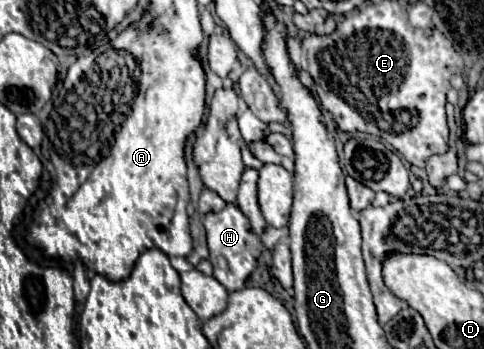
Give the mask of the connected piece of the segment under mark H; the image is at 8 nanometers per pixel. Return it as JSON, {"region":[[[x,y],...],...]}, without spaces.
{"region":[[[226,204],[220,212],[206,214],[204,216],[204,228],[206,228],[206,236],[208,236],[210,262],[214,266],[214,278],[228,292],[244,288],[244,280],[256,268],[256,260],[258,260],[260,252],[264,250],[262,240],[250,232],[250,224],[236,204]]]}

